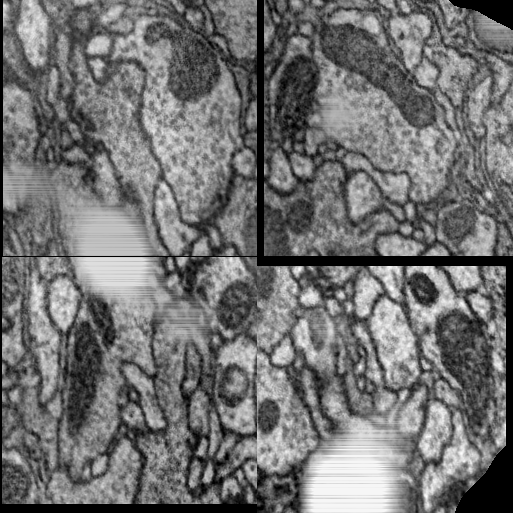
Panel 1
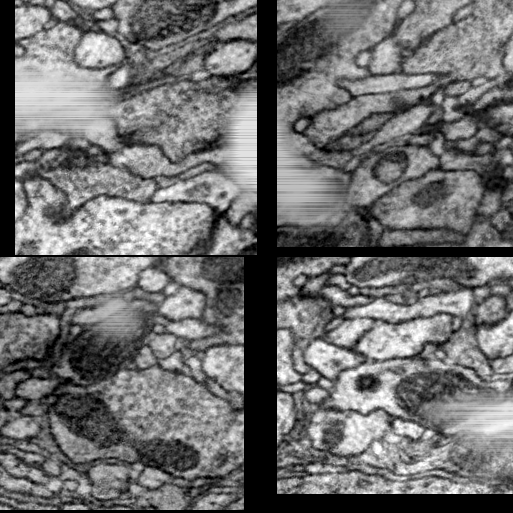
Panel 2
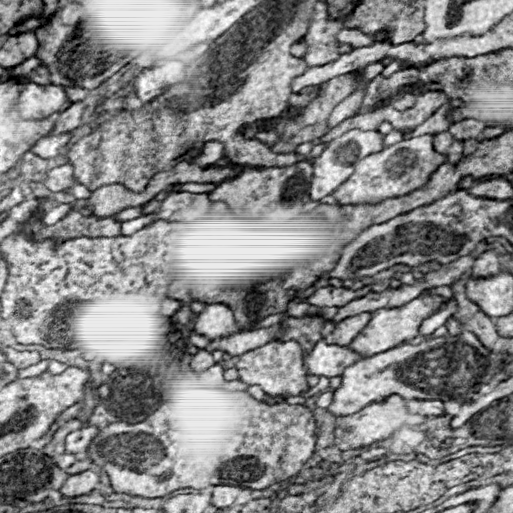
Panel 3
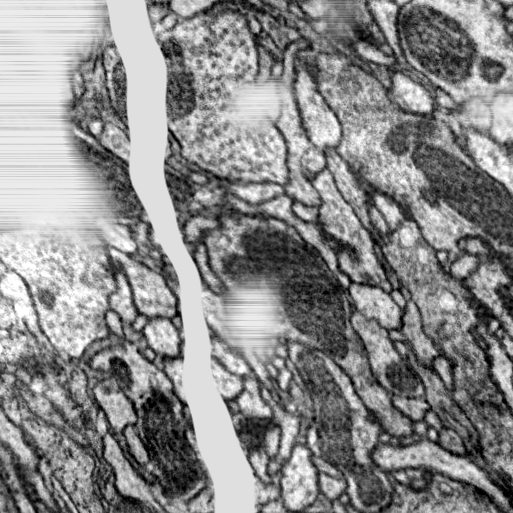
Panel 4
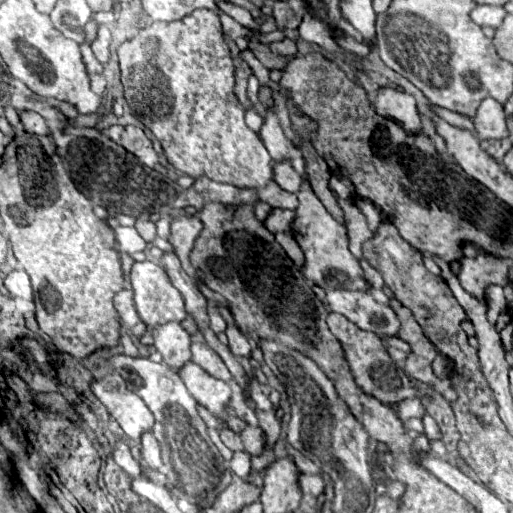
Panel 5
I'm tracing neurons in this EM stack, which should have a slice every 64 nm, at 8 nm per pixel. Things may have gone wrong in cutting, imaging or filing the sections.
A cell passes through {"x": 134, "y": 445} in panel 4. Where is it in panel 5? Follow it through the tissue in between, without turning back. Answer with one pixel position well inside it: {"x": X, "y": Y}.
{"x": 152, "y": 453}

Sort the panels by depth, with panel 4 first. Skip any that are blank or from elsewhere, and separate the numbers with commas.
4, 5, 3, 2, 1

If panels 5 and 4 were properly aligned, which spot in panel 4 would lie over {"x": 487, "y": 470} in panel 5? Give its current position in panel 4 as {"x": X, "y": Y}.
{"x": 504, "y": 468}

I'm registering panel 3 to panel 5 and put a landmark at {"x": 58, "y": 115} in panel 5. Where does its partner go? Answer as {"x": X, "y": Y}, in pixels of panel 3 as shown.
{"x": 71, "y": 415}

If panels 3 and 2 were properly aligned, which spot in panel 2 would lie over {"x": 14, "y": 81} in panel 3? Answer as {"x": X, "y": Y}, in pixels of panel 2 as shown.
{"x": 80, "y": 25}

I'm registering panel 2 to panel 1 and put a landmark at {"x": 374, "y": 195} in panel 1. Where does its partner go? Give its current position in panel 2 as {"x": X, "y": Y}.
{"x": 237, "y": 379}

